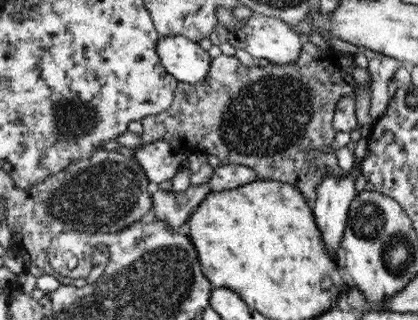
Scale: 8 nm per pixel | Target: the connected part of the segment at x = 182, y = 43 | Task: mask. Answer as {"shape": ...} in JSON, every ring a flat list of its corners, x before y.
{"shape":[[160,36,156,53,164,69,178,82,198,83,205,80,211,64,207,50,184,36]]}

